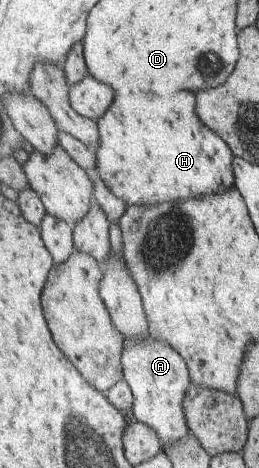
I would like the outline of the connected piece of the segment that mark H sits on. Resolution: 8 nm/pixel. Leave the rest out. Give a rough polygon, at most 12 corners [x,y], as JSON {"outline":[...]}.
{"outline":[[114,89],[95,173],[128,207],[235,186],[194,91]]}

